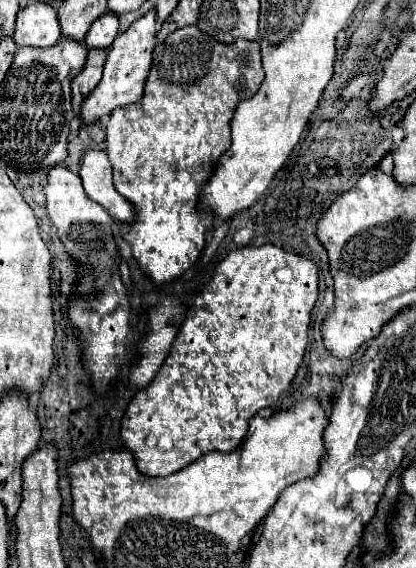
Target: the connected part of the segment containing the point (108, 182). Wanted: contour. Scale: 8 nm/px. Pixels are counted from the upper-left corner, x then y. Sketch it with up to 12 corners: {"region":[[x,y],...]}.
{"region":[[102,150],[80,160],[86,194],[120,220],[134,210],[112,184],[112,164]]}

